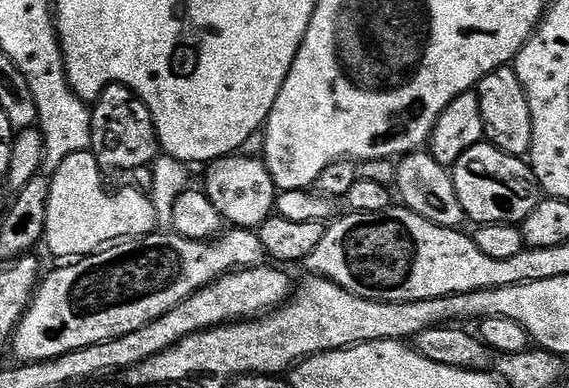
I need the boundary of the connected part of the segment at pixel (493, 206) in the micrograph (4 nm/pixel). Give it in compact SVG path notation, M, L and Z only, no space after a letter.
M483 143L464 151L452 167L452 176L460 207L467 218L479 225L518 225L532 215L540 200L538 181L529 164L521 157L513 157Z

